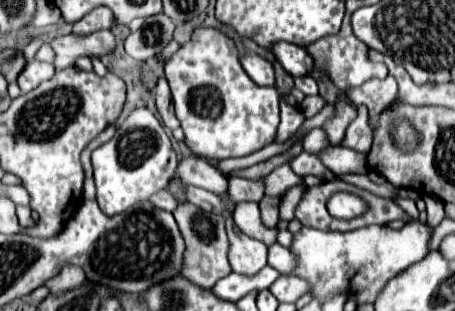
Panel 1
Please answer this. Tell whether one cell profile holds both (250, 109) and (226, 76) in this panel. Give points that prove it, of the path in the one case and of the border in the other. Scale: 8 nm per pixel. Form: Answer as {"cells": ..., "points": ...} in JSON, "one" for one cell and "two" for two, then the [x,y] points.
{"cells":"one","points":[[250,107],[242,97]]}

